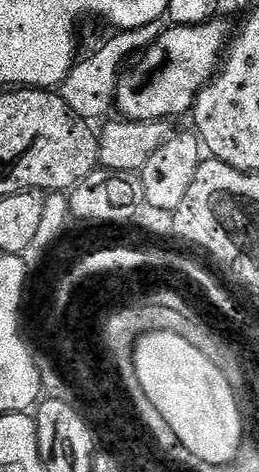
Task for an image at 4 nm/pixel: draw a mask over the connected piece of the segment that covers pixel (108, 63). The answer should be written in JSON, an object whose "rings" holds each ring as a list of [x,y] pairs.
{"rings":[[[164,16],[156,19],[155,22],[137,27],[135,30],[114,31],[112,33],[114,36],[102,48],[95,49],[90,56],[82,55],[73,65],[67,78],[59,85],[59,95],[63,98],[63,102],[67,102],[67,106],[71,106],[71,110],[79,118],[90,122],[104,121],[110,115],[108,112],[114,111],[117,99],[117,83],[121,81],[123,69],[126,67],[125,59],[133,52],[137,54],[144,51],[172,26],[171,20]]]}

